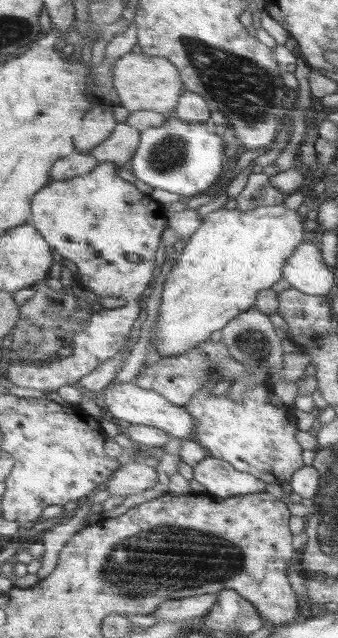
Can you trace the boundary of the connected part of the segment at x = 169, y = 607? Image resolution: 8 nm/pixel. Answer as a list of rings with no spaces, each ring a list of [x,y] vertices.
[[[217,593],[169,599],[149,614],[153,614],[159,622],[190,621],[194,617],[207,615],[215,603],[217,603]]]

